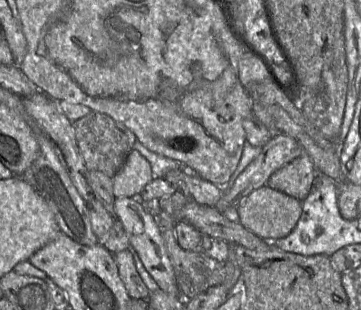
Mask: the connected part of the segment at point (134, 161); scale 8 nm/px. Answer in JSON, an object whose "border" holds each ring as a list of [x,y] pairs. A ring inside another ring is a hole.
{"border":[[[132,149],[123,166],[114,175],[113,194],[117,197],[137,198],[147,183],[153,179],[151,165],[140,152]]]}

